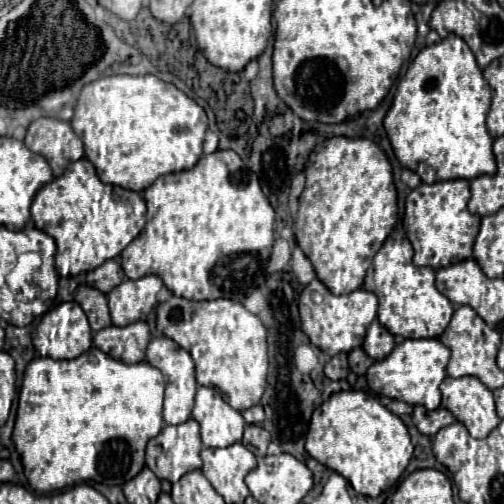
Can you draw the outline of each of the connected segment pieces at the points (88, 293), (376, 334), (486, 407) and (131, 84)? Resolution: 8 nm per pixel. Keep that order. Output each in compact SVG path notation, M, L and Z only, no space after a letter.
M79 286L75 290L75 302L87 314L93 332L111 326L109 308L107 308L107 296L103 292L99 292L95 288L89 288L89 286Z
M373 320L363 342L363 350L373 360L383 360L387 358L387 354L391 354L393 348L395 348L395 338L377 320Z
M447 376L441 384L441 396L441 406L465 424L473 438L485 438L501 422L491 390L473 376Z
M151 74L147 76L105 76L83 86L81 96L71 118L73 132L85 144L85 158L95 166L97 176L103 184L121 186L125 190L143 192L159 176L189 170L201 156L203 138L207 132L207 114L189 96Z

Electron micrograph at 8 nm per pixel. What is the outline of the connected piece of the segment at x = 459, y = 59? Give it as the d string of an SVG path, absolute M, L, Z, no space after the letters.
M449 34L445 40L425 46L417 58L411 62L407 74L401 78L393 104L383 120L385 132L389 136L391 148L399 164L415 174L421 182L439 182L439 180L473 180L483 174L495 174L495 156L493 156L493 138L487 132L485 118L491 104L491 88L485 82L481 68L475 62L469 46L455 34Z

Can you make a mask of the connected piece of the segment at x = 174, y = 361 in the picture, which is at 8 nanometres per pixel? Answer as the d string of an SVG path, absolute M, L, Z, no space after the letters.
M159 336L153 338L151 344L147 346L147 362L161 370L161 374L165 376L165 408L163 408L163 420L165 424L183 424L191 418L191 410L193 410L193 400L195 400L195 366L193 360L189 356L187 350L183 350L179 344L175 344L173 340Z

